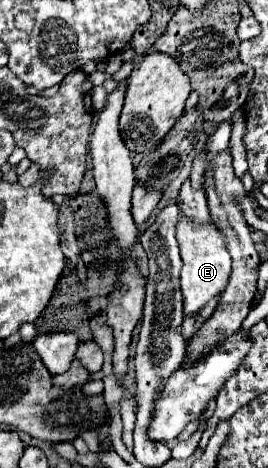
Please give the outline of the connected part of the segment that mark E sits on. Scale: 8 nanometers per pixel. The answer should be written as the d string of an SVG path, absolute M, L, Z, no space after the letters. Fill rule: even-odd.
M180 216L180 224L176 228L176 238L180 246L180 256L182 256L182 272L180 272L180 288L184 296L184 314L196 314L208 300L216 298L222 294L222 290L228 284L230 276L230 254L224 244L224 236L218 232L218 228L208 222L200 228L192 228L184 216Z

